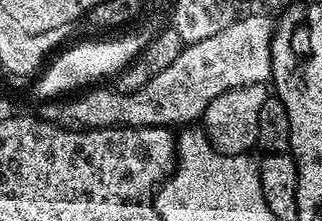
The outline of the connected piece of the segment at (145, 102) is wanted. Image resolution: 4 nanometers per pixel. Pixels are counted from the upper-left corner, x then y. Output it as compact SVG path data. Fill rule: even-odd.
M245 16L235 20L211 34L211 38L203 38L203 42L184 45L179 58L167 69L152 73L147 86L135 94L119 94L112 87L97 86L74 95L69 98L74 100L62 106L60 123L80 129L189 126L204 117L207 106L219 94L227 94L227 90L239 86L265 84L271 76L269 43L273 40L274 17Z

